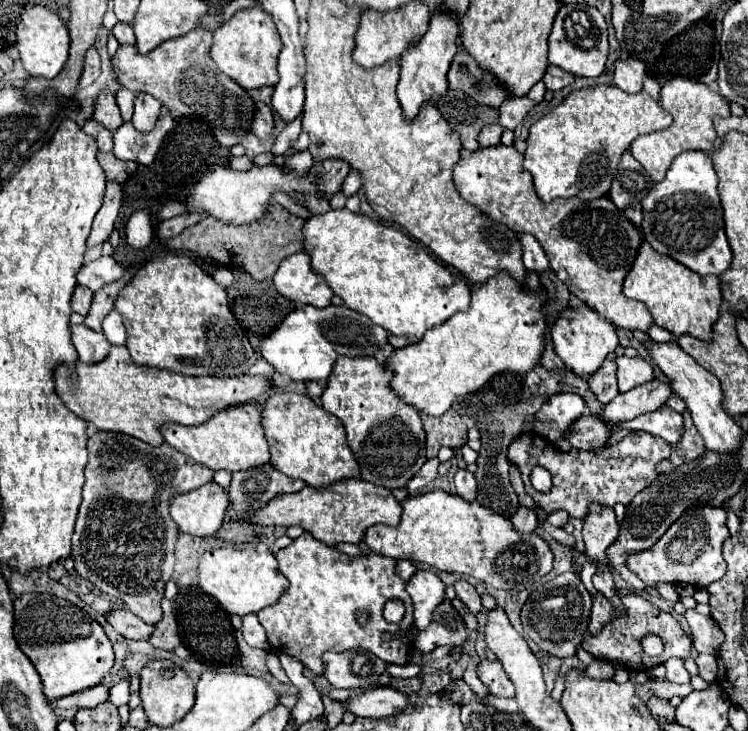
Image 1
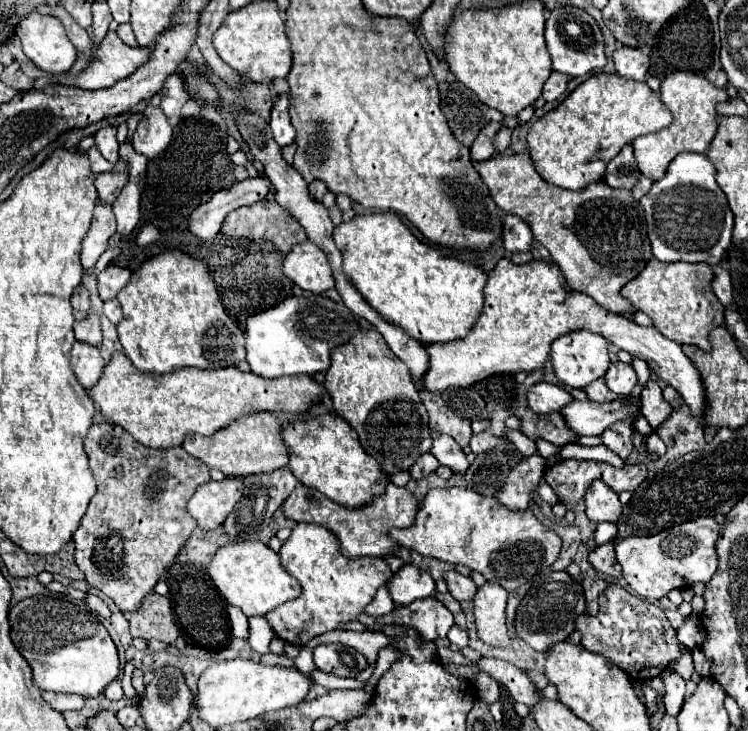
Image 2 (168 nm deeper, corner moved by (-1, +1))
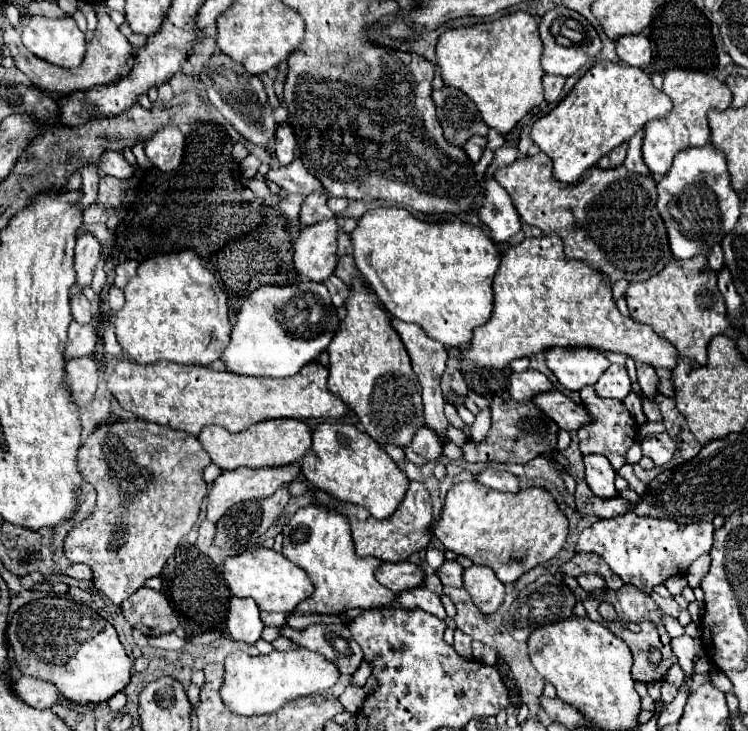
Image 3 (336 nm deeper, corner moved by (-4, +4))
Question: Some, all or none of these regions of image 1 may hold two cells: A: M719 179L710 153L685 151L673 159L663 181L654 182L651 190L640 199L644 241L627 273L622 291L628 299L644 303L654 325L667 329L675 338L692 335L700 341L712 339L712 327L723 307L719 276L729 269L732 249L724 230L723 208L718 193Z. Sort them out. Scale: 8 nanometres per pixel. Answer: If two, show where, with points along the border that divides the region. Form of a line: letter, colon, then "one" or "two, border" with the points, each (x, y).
A: two, border (644, 240), (661, 254), (668, 254), (682, 265), (699, 274), (718, 276)

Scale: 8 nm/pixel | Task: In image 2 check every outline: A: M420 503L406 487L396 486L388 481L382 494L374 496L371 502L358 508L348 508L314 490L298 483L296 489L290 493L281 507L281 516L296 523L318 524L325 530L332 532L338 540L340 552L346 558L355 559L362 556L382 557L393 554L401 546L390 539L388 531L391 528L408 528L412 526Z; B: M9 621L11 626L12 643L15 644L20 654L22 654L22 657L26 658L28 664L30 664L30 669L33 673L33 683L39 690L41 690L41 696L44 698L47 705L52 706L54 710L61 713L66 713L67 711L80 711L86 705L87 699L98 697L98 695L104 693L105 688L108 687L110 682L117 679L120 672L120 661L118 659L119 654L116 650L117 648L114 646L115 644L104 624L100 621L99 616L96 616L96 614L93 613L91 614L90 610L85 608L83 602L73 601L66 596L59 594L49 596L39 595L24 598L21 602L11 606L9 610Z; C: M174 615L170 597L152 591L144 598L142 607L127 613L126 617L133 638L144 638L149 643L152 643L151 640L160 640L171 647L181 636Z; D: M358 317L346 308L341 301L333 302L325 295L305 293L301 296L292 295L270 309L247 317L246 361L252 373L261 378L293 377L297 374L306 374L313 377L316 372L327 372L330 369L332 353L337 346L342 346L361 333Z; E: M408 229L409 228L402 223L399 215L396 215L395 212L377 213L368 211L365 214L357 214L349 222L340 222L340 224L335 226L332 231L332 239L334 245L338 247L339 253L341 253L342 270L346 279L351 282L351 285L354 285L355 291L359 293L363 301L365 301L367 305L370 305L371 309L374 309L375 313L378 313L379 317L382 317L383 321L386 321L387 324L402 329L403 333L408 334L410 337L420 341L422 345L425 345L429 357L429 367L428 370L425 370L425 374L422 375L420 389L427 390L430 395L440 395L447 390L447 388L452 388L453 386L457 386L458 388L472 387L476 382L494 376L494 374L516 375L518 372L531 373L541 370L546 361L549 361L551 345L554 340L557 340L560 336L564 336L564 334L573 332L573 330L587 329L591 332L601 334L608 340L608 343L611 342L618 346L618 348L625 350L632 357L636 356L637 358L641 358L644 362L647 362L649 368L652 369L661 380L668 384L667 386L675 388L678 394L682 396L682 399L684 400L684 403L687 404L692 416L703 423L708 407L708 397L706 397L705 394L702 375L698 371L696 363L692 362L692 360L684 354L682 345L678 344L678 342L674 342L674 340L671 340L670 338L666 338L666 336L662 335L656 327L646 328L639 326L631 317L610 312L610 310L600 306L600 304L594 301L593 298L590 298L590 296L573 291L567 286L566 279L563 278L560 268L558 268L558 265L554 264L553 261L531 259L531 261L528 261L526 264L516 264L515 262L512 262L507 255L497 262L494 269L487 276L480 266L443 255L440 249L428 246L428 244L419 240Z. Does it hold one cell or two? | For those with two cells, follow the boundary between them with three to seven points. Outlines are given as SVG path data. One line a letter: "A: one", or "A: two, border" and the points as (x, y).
A: one
B: two, border (41, 691), (76, 693), (87, 698)
C: one
D: one
E: two, border (487, 276), (482, 289), (481, 310), (467, 332), (448, 341), (424, 344)

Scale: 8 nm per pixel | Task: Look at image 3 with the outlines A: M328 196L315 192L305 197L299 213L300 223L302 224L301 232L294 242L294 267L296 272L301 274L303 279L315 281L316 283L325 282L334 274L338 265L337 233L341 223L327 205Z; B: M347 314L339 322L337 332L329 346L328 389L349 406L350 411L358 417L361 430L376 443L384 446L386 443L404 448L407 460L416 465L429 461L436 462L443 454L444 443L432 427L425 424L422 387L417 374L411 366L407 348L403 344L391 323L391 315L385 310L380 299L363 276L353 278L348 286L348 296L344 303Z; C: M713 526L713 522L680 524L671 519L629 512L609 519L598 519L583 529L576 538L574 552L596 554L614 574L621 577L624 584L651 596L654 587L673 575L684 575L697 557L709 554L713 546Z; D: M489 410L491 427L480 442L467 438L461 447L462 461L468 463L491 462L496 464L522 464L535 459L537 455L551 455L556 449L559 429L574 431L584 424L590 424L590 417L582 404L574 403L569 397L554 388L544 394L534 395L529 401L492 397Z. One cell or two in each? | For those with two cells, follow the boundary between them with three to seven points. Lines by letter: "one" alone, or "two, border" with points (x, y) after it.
A: two, border (335, 217), (332, 216), (302, 226)
B: two, border (424, 424), (414, 432), (404, 448)
C: one
D: two, border (531, 400), (538, 410), (560, 428)

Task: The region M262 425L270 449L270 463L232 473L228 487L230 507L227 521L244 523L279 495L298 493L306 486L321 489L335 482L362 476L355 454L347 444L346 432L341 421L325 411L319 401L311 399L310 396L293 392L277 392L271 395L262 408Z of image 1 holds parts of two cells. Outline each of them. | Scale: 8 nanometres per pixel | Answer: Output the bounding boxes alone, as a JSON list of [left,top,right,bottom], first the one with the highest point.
[[262,392,362,489],[227,463,306,523]]

